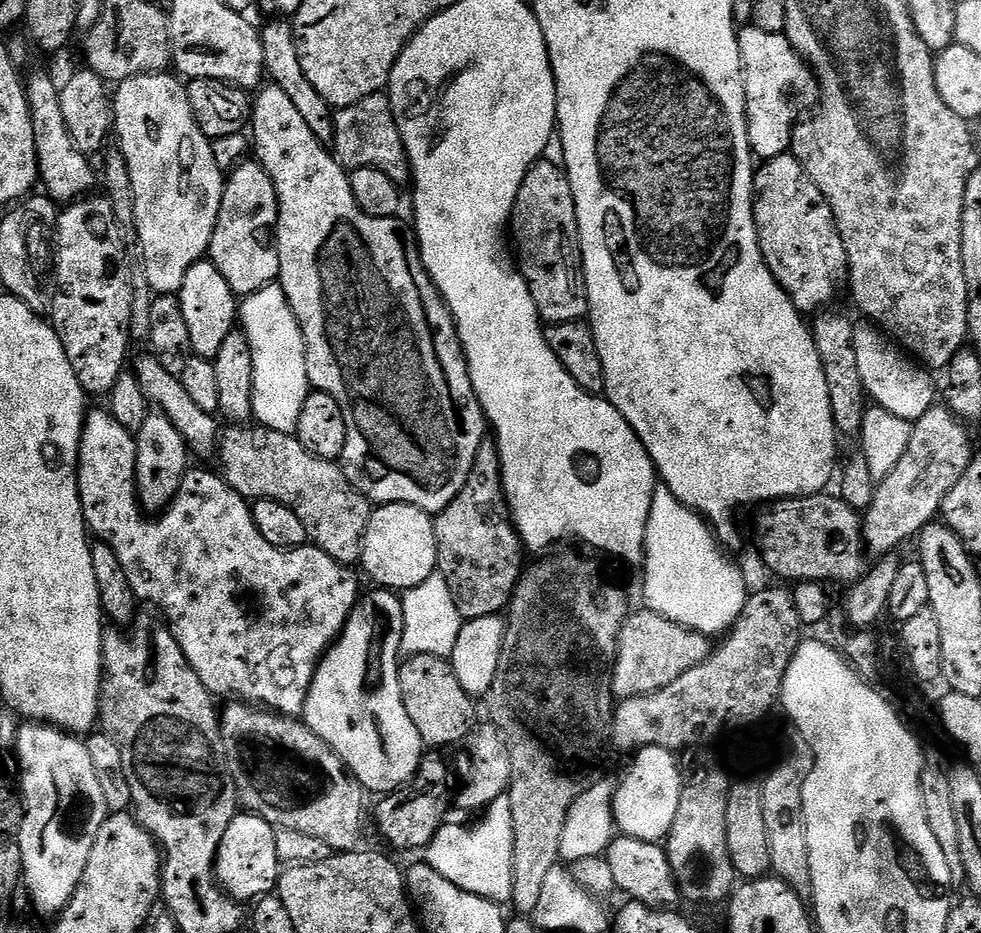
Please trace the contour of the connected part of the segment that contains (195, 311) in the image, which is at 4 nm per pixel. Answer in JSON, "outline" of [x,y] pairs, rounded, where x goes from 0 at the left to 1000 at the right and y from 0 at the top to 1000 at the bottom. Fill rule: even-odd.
{"outline":[[[215,278],[202,280],[194,289],[190,289],[190,298],[183,312],[186,341],[190,341],[190,350],[194,353],[194,371],[197,378],[207,386],[220,385],[226,367],[230,367],[230,358],[239,355],[243,347],[243,319],[230,307],[230,298],[222,294]]]}

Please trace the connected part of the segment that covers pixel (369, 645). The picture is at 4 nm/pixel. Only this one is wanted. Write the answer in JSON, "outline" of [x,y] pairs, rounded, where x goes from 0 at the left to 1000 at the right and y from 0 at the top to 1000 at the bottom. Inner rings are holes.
{"outline":[[[381,632],[376,637],[368,638],[367,642],[363,644],[363,652],[357,658],[357,662],[353,667],[351,674],[347,676],[347,683],[343,685],[341,690],[330,700],[329,707],[326,708],[326,713],[322,715],[322,721],[318,728],[318,734],[314,741],[314,747],[310,753],[310,766],[309,771],[312,773],[314,779],[320,782],[320,787],[324,787],[324,791],[328,791],[336,798],[339,804],[345,807],[347,814],[351,816],[351,822],[356,829],[366,838],[369,844],[371,844],[376,850],[387,849],[386,851],[394,851],[400,849],[403,845],[407,845],[409,840],[416,839],[417,836],[421,835],[425,831],[426,823],[425,820],[429,818],[430,805],[433,801],[433,795],[430,790],[426,787],[426,782],[422,778],[422,774],[418,774],[418,770],[414,767],[414,757],[410,752],[410,744],[408,743],[408,712],[406,708],[410,703],[410,696],[408,693],[408,685],[412,678],[412,648],[410,646],[409,640],[405,638],[403,633],[400,632]],[[379,767],[400,767],[401,780],[394,785],[393,781],[379,780]],[[396,793],[400,796],[400,806],[404,809],[404,815],[408,819],[400,819],[396,824],[391,822],[396,819]]]}

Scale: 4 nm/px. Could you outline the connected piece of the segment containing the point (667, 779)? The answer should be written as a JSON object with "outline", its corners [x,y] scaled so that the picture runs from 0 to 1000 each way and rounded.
{"outline":[[[659,801],[649,805],[648,810],[654,815],[648,816],[636,836],[631,837],[626,852],[624,868],[627,886],[633,895],[650,898],[652,901],[661,904],[672,904],[680,897],[690,877],[697,833],[695,834],[691,823],[690,809],[684,804],[675,801]]]}

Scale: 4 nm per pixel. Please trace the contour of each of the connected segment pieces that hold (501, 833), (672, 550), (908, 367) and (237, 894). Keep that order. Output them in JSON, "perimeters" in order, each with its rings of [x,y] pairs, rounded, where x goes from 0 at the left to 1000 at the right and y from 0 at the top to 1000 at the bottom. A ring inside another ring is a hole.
{"perimeters":[[[[517,852],[496,864],[493,879],[472,887],[469,883],[450,883],[444,896],[434,908],[434,924],[451,941],[471,954],[503,967],[522,964],[522,916],[524,915],[524,877],[520,877]]],[[[676,517],[670,518],[656,578],[654,610],[657,611],[657,651],[707,677],[721,682],[728,682],[730,678],[732,682],[737,681],[755,660],[765,638],[757,615],[742,600],[740,595],[742,594],[737,589],[725,563],[718,554],[693,539]]],[[[883,343],[878,344],[870,348],[871,379],[874,380],[875,397],[878,398],[882,420],[894,434],[911,446],[933,452],[954,431],[949,400],[932,387],[896,350]]],[[[242,872],[234,885],[230,885],[230,894],[226,894],[226,902],[220,916],[220,941],[225,952],[242,967],[261,967],[282,955],[286,934],[281,889],[266,875]]]]}

